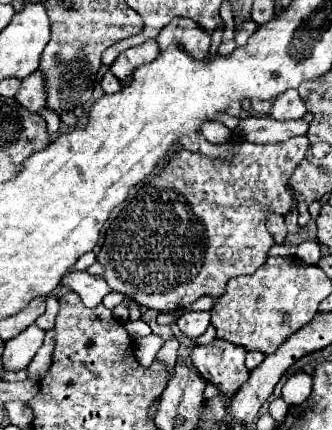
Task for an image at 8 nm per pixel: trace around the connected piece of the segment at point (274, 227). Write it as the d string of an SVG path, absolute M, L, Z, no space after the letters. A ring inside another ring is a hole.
M268 215L268 227L270 227L270 231L272 231L275 244L283 244L287 235L284 217L278 217L278 215Z

